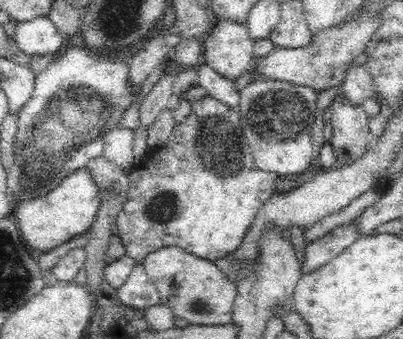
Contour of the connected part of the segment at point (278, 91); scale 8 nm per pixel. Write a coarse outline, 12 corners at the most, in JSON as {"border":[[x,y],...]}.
{"border":[[257,78],[240,90],[258,170],[299,175],[313,158],[316,90]]}

